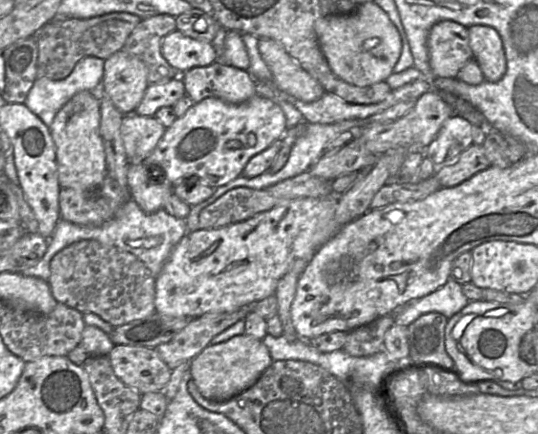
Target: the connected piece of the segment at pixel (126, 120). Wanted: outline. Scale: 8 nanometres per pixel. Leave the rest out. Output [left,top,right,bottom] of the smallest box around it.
[120,113,165,164]

